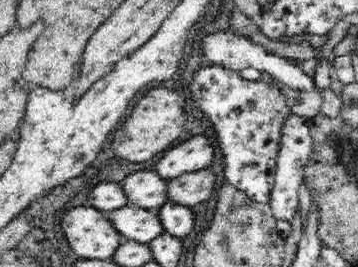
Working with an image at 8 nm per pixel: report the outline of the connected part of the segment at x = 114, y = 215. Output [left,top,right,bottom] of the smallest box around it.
[103,203,162,244]

